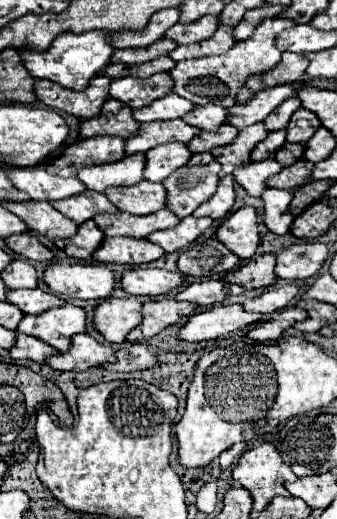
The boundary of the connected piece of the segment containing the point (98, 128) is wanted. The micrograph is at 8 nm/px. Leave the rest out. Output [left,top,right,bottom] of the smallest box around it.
[80,98,138,138]

